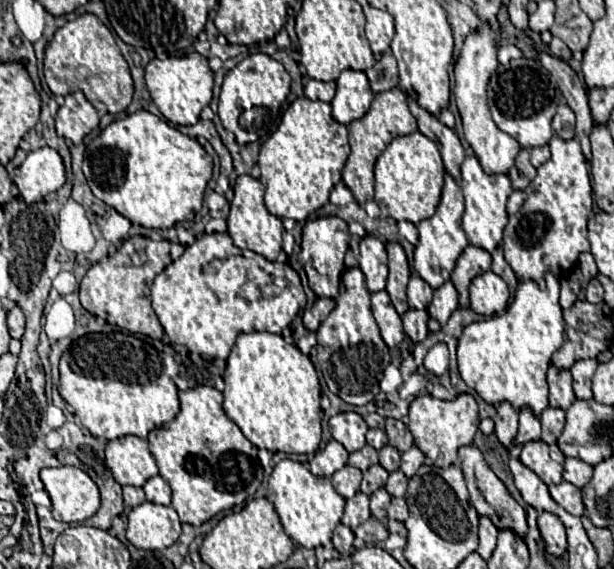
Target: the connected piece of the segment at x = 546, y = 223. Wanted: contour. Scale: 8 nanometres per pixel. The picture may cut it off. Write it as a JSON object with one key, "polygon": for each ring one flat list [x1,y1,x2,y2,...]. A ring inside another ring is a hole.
{"polygon":[[553,135,549,147,551,159,537,169,537,177,525,189,527,199,521,211,509,217,503,231,505,259,513,267,517,279,535,279,537,283,543,283,547,271,563,275,573,267,579,253,589,251,587,219,593,205,593,191,587,161,575,137,565,141]]}

